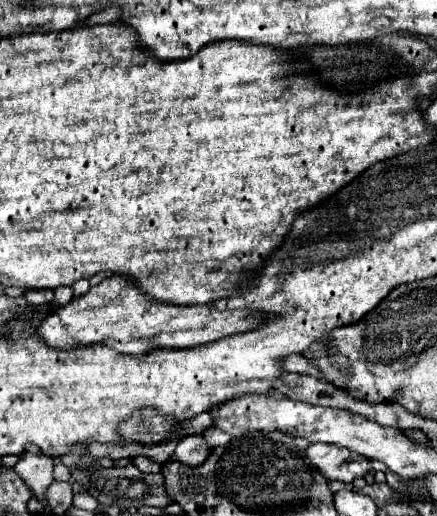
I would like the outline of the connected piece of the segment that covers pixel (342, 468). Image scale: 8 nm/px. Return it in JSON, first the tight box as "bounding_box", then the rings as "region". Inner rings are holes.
{"bounding_box":[307,444,371,482],"region":[[[313,444],[307,448],[307,458],[311,464],[327,478],[327,480],[341,480],[353,482],[355,478],[365,476],[371,470],[371,462],[367,458],[359,458],[355,462],[347,460],[347,450],[329,446],[329,444]]]}

